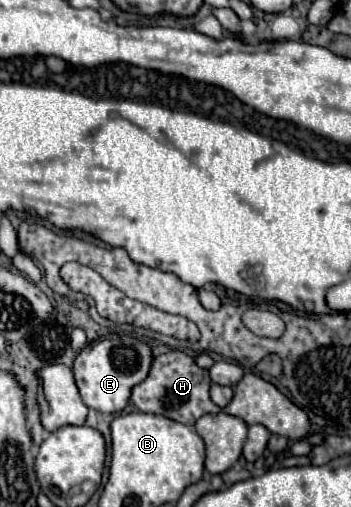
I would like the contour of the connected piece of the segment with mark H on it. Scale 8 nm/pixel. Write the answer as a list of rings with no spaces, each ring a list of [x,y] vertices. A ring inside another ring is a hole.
[[[169,351],[153,359],[149,377],[133,387],[131,401],[139,411],[163,415],[175,419],[183,425],[195,425],[195,421],[207,413],[219,413],[221,409],[209,399],[211,379],[207,369],[201,369],[189,355],[183,351]]]

